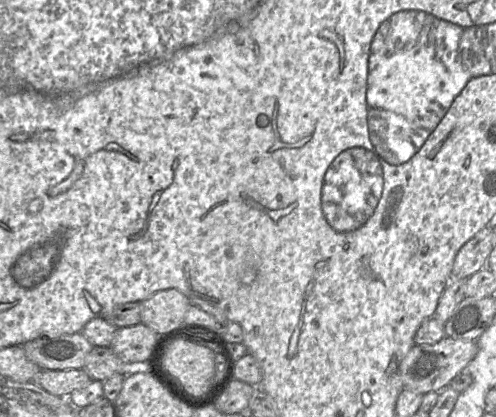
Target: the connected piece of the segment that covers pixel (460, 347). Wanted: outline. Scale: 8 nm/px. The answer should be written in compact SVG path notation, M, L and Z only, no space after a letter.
M444 337L432 345L413 345L400 363L400 375L403 389L421 394L439 392L449 385L477 354L477 343L474 340L460 340Z

